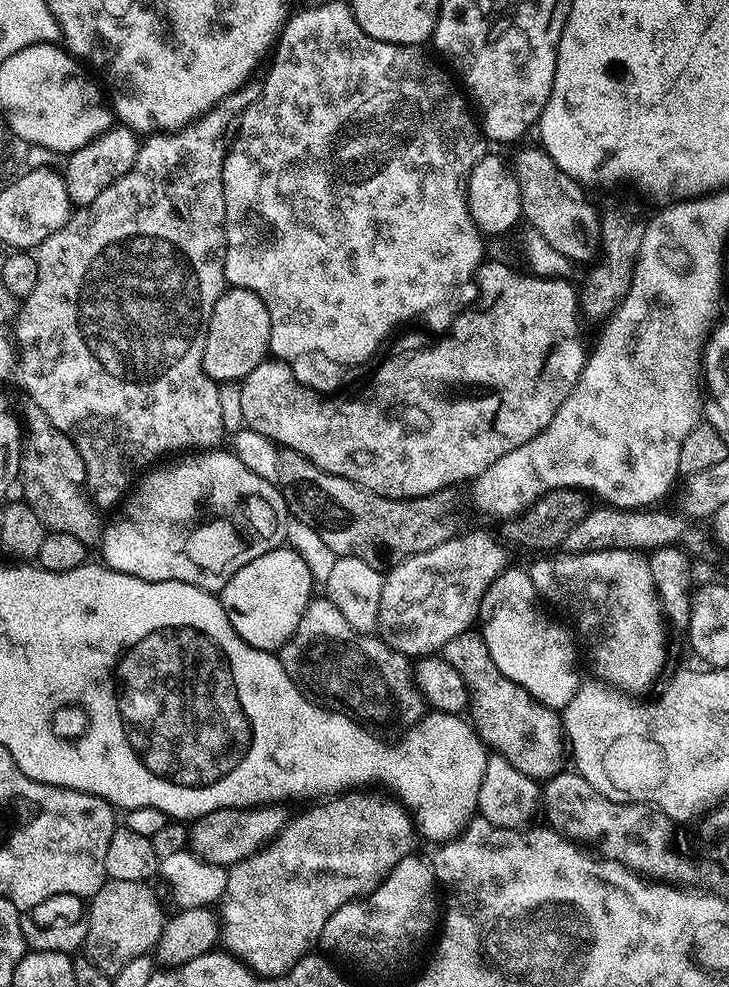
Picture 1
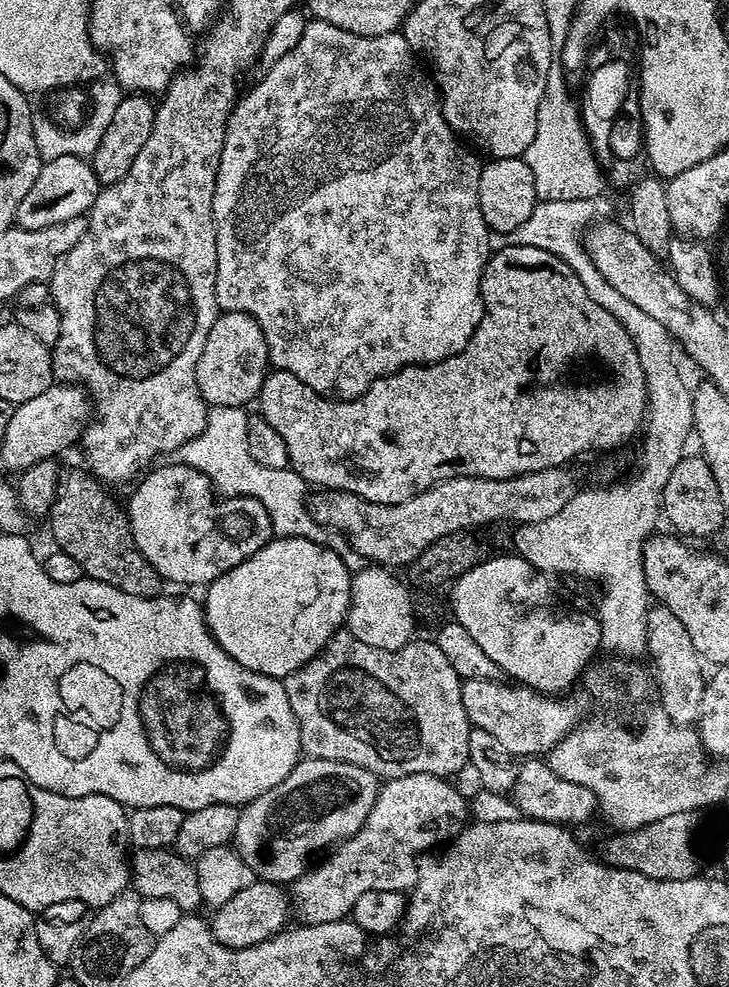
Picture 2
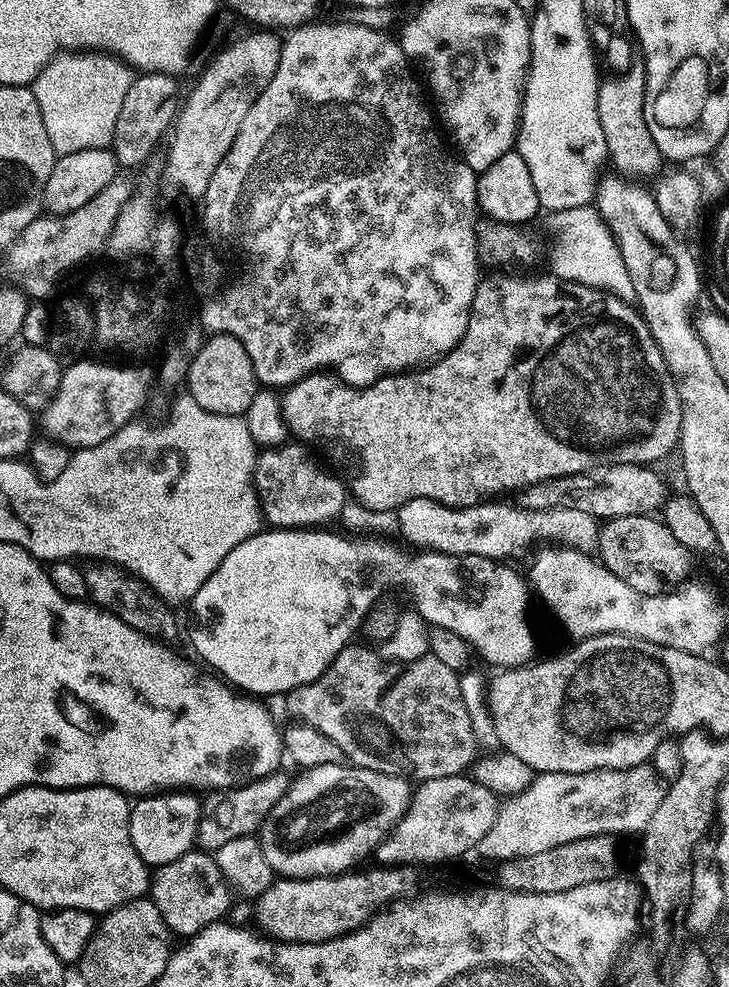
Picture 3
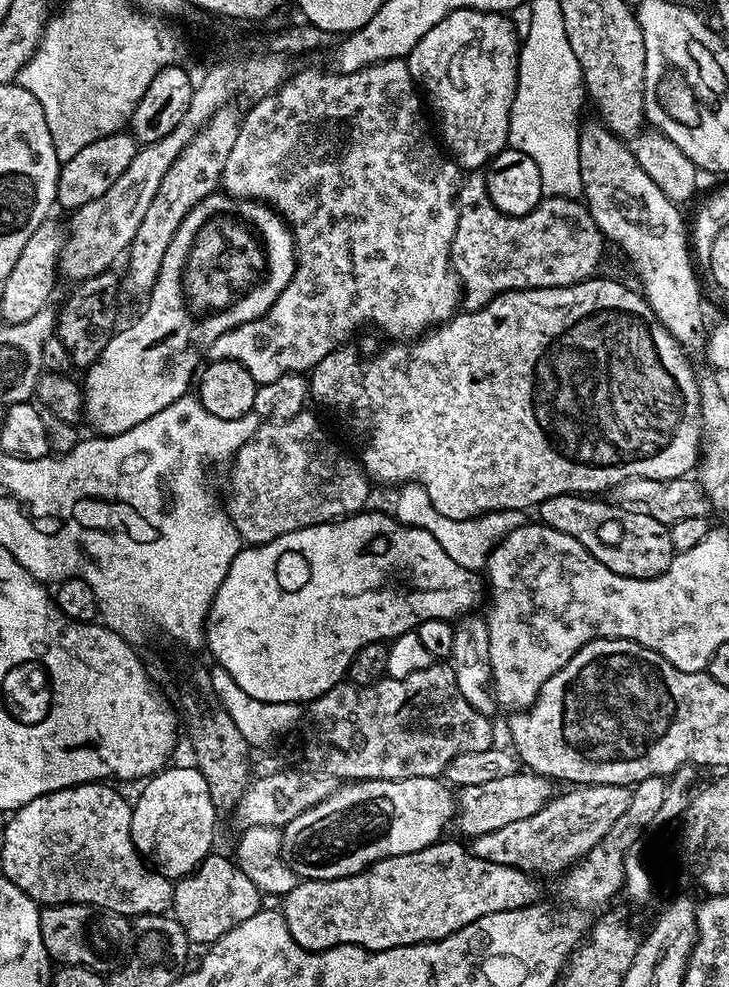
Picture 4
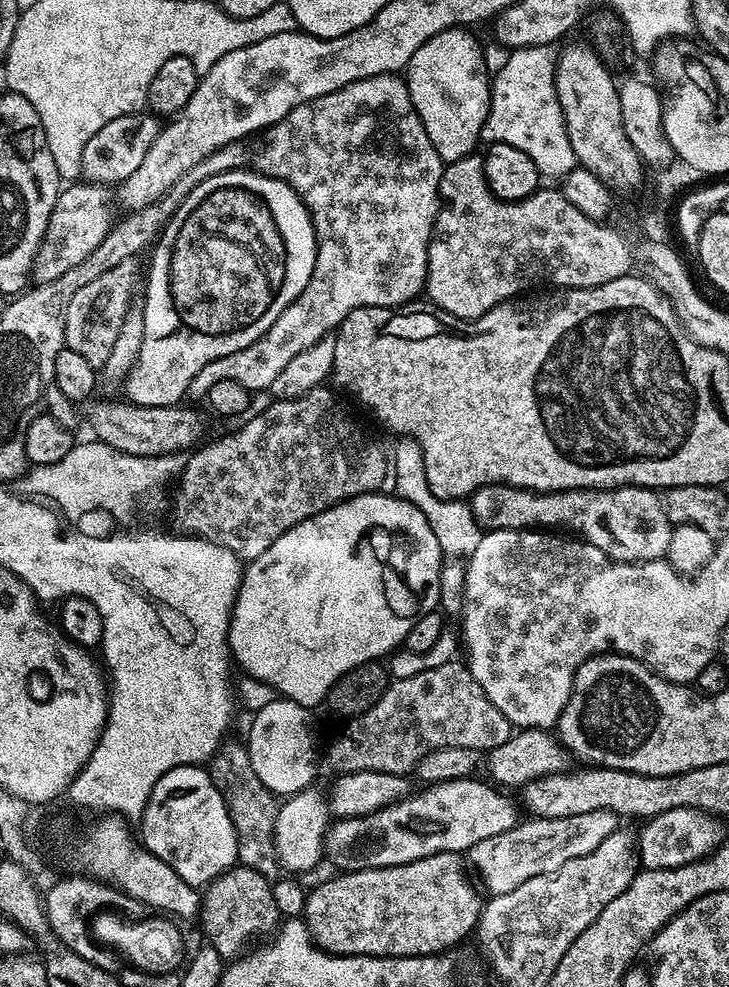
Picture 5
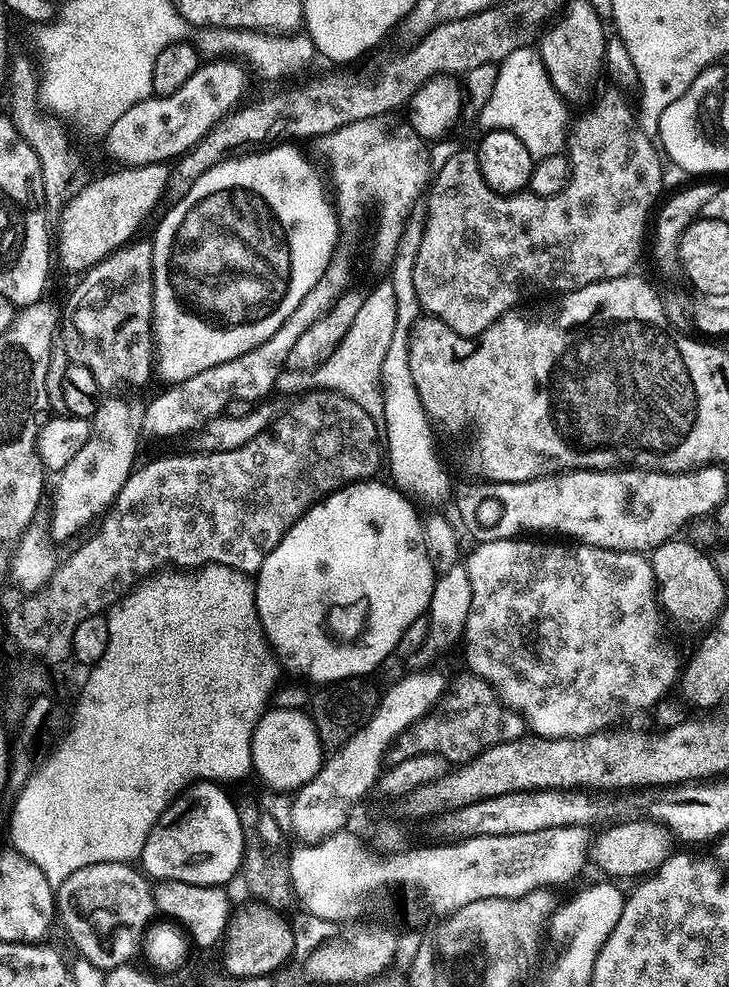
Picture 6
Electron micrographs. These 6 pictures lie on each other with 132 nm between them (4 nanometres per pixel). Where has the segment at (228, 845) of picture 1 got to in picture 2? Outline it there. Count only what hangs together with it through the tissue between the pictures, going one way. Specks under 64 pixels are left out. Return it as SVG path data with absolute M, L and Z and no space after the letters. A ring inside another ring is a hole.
M301 759L294 770L290 770L290 774L282 778L278 786L274 786L274 790L266 790L266 794L254 798L239 809L240 817L231 843L236 853L246 862L246 866L250 866L253 877L268 880L271 884L289 885L308 871L313 859L311 856L315 852L323 853L348 840L363 826L377 794L380 793L380 786L381 781L376 775L362 766L354 766L341 760Z

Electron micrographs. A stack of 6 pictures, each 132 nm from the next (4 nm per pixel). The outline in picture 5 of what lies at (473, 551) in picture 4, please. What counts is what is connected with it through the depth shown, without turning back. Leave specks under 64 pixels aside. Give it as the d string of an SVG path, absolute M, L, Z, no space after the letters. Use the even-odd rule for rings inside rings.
M404 438L399 441L401 444L396 448L396 457L393 455L390 460L390 472L396 476L395 495L408 500L422 514L426 514L426 522L430 522L430 530L434 530L434 538L438 538L441 553L448 558L466 558L478 546L482 535L480 523L472 516L471 507L464 500L439 500L430 490L428 480L424 476L422 461L424 455L417 440Z

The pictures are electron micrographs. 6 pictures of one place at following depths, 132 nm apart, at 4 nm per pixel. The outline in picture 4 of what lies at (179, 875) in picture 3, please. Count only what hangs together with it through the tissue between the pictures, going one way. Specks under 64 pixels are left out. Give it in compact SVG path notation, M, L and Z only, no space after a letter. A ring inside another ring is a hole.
M209 856L190 874L186 874L181 880L175 881L172 889L171 915L186 930L189 941L193 945L207 946L214 943L222 934L234 930L246 918L254 918L254 914L260 911L259 898L261 893L242 874L242 870L236 864L235 859L224 856Z

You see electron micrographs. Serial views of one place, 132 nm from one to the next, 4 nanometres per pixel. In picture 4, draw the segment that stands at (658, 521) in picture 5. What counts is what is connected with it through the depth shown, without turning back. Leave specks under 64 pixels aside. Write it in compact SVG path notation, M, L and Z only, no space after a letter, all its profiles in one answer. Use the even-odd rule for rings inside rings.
M583 495L555 496L546 498L546 502L538 505L539 519L548 528L558 530L562 534L570 534L602 566L610 566L614 574L622 574L630 578L649 580L660 576L667 570L674 555L669 525L658 522L646 514L634 514L604 498L585 498Z

